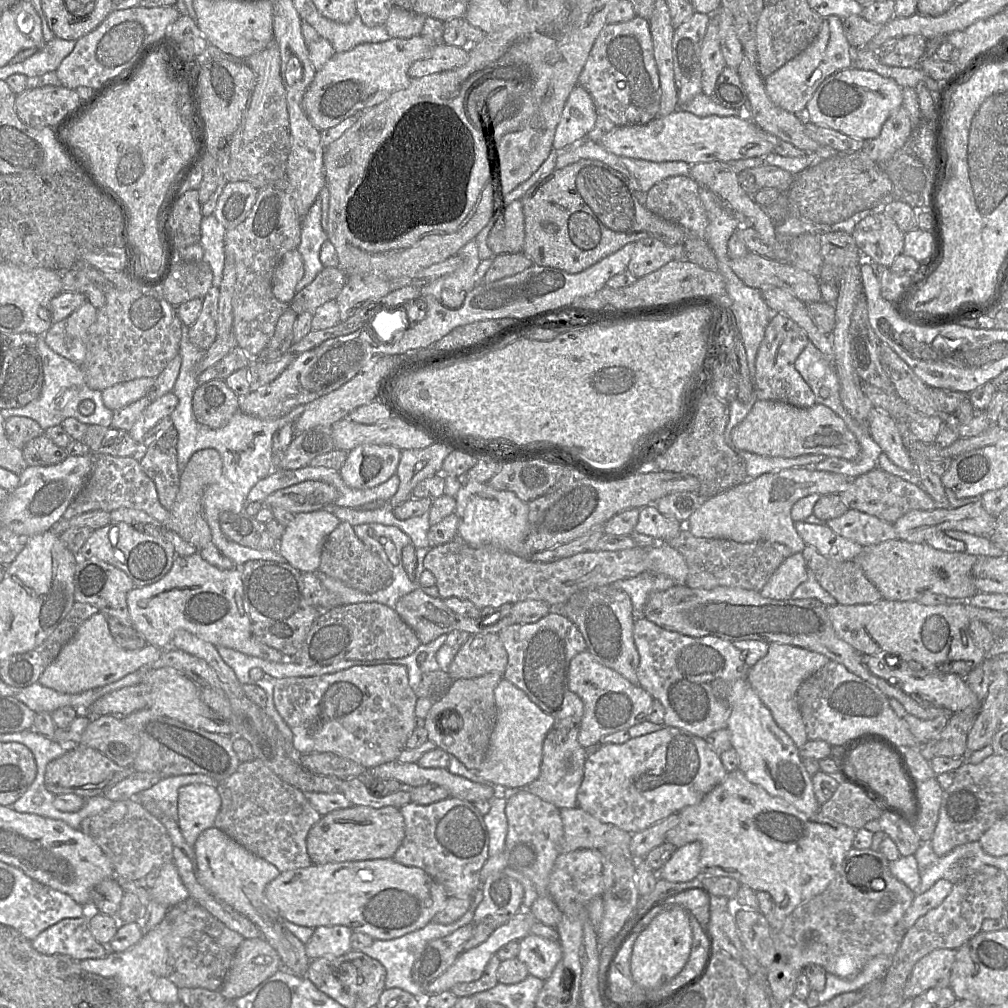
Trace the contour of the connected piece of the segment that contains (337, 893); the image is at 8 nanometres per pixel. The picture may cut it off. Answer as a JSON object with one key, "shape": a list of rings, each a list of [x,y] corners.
{"shape":[[[393,858],[327,863],[324,865],[311,864],[306,868],[281,872],[274,880],[272,880],[266,886],[265,896],[271,903],[271,905],[284,918],[284,920],[292,922],[298,926],[310,927],[315,929],[320,926],[343,925],[350,928],[353,932],[367,934],[373,940],[392,940],[402,937],[410,932],[422,929],[433,920],[433,917],[439,911],[441,911],[444,908],[448,899],[444,888],[441,885],[439,885],[433,878],[431,878],[424,870],[418,867],[402,865],[396,862]]]}

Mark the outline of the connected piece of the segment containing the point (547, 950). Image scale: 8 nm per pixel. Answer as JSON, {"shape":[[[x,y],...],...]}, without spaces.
{"shape":[[[530,933],[520,940],[517,958],[525,964],[529,974],[545,981],[550,977],[562,958],[562,949],[559,941],[546,939]]]}

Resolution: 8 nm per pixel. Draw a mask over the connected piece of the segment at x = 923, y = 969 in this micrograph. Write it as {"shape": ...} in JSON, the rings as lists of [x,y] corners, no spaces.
{"shape":[[[936,949],[922,957],[914,966],[904,988],[906,999],[914,999],[931,988],[950,987],[955,949]]]}

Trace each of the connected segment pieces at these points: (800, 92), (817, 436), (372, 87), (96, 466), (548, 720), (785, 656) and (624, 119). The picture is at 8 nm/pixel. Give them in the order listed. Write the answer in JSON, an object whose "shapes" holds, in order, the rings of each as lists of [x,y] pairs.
{"shapes":[[[[836,15],[823,17],[821,29],[813,42],[795,58],[764,78],[769,98],[776,106],[804,118],[806,105],[819,85],[830,75],[853,66],[854,49],[844,34],[843,19]]],[[[758,400],[746,418],[732,430],[731,440],[734,447],[739,450],[769,457],[794,458],[806,454],[818,454],[854,461],[861,454],[858,440],[844,420],[827,406],[818,403],[808,408],[799,408],[780,401]]],[[[422,34],[411,38],[390,38],[379,43],[364,43],[353,49],[334,54],[315,73],[307,88],[302,108],[311,123],[320,131],[334,127],[360,110],[367,110],[409,86],[408,69],[417,60],[424,58],[439,41]]],[[[93,454],[89,477],[82,490],[64,512],[63,518],[70,519],[93,510],[111,512],[119,508],[142,510],[154,517],[168,529],[170,529],[170,525],[172,524],[170,511],[161,505],[156,485],[142,469],[138,457]]],[[[504,677],[495,688],[494,697],[497,709],[495,727],[483,762],[472,772],[483,778],[485,784],[491,784],[496,788],[527,788],[540,774],[543,741],[554,726],[554,718],[542,711],[521,689]]],[[[769,643],[768,652],[749,668],[748,681],[764,705],[770,710],[776,724],[800,748],[807,741],[805,725],[796,700],[799,686],[830,660],[817,652],[787,644]]],[[[636,15],[626,22],[607,23],[592,46],[578,83],[592,96],[598,115],[606,116],[618,127],[643,125],[658,117],[662,92],[649,21]]]]}

